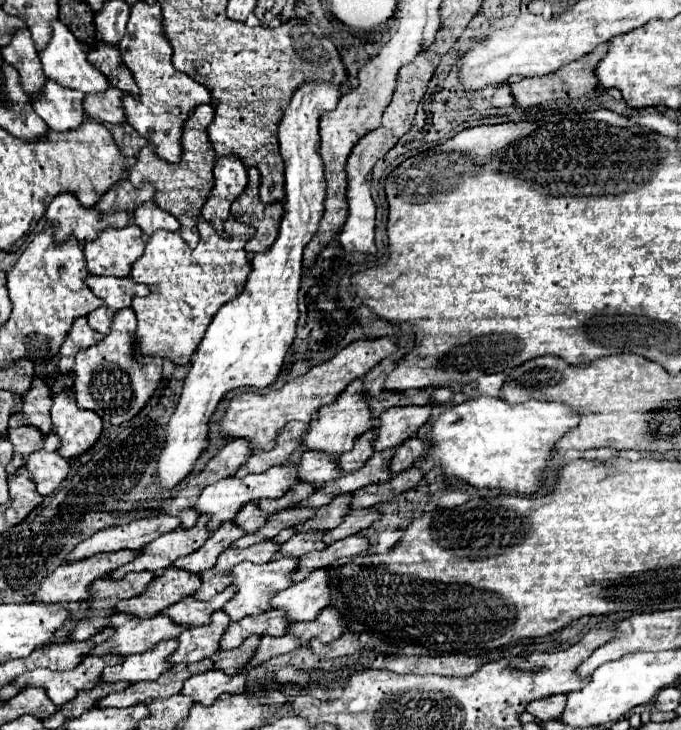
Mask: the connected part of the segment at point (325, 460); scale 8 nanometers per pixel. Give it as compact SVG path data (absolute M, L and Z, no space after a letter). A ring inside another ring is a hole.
M305 451L297 463L297 477L305 483L323 485L335 477L341 477L337 467L337 455Z

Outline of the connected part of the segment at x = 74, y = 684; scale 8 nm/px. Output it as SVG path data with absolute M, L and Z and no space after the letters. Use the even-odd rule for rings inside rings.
M89 655L71 671L59 673L59 671L47 671L47 669L33 669L15 677L11 683L19 689L41 687L47 691L49 699L57 707L61 707L67 701L71 701L77 695L77 691L95 687L99 683L99 673L103 671L103 667L115 665L121 659L123 657L115 657L115 655L103 655L103 657Z

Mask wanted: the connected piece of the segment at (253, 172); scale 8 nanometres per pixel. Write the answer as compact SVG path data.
M255 167L249 169L249 175L251 175L251 181L247 185L247 191L255 191L257 195L255 197L247 197L245 193L241 197L235 199L235 203L231 205L231 215L247 225L253 225L255 227L255 235L247 241L245 245L245 251L253 251L253 253L259 253L259 251L267 251L267 247L273 245L275 237L277 237L277 229L279 229L279 221L281 221L281 211L283 211L283 205L281 203L261 203L259 199L259 181L261 181L261 175Z

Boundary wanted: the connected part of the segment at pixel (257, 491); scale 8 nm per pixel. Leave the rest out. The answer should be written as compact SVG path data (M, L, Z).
M271 467L265 473L257 473L257 475L245 475L243 479L221 479L213 485L207 485L201 493L201 497L195 503L195 511L199 515L209 515L209 523L207 523L207 531L215 531L221 523L225 521L233 521L235 513L249 501L257 501L263 497L279 497L283 495L283 491L287 491L295 481L299 481L295 477L295 467Z

